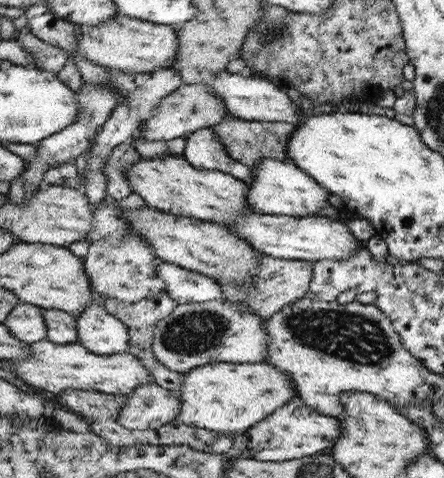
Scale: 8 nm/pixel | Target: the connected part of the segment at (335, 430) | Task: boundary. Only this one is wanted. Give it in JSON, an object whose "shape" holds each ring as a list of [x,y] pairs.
{"shape":[[[299,398],[286,404],[246,432],[249,457],[266,462],[289,462],[293,459],[325,453],[341,436],[340,421],[313,411]]]}

